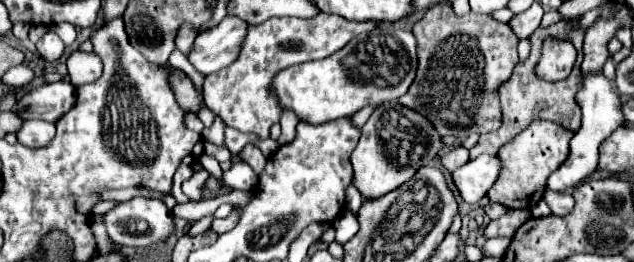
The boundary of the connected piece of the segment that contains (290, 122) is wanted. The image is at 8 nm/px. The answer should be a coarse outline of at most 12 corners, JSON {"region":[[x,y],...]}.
{"region":[[293,114],[281,116],[279,146],[287,144],[295,136],[299,124]]}

